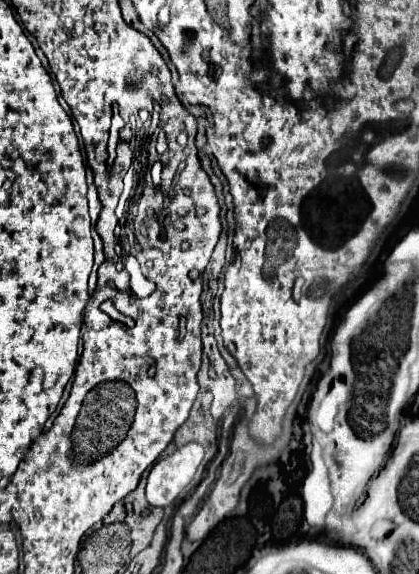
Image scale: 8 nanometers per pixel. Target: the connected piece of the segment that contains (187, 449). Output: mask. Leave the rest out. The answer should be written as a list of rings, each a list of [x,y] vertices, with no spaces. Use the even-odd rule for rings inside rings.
[[[187,443],[169,457],[159,459],[147,477],[147,501],[153,507],[171,505],[181,489],[191,483],[203,453],[205,451],[199,443]]]

